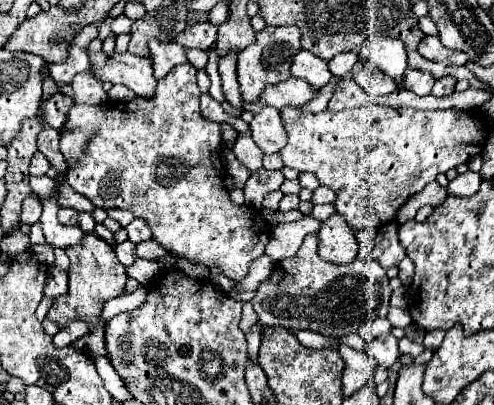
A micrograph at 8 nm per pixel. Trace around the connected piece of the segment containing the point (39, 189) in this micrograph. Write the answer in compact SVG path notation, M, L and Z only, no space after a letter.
M31 175L31 187L33 187L35 193L39 193L41 199L45 199L45 197L51 195L51 191L53 191L53 187L55 187L55 181L49 179L47 175L43 175L43 177Z

